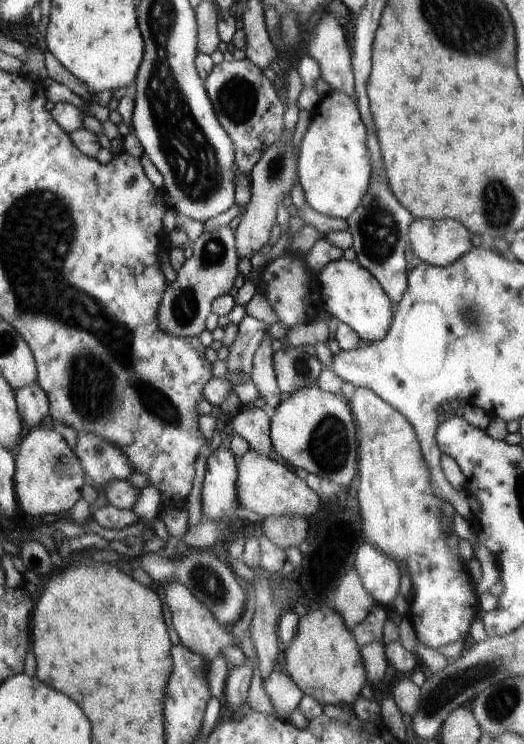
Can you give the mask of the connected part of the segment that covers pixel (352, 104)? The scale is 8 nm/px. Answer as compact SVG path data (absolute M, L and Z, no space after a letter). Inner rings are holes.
M332 89L318 101L304 134L297 156L297 177L306 202L320 214L348 218L356 210L371 179L367 130L360 118L357 102L348 93Z

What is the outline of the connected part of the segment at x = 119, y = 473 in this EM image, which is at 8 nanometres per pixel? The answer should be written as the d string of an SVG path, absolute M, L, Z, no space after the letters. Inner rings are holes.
M78 433L76 448L73 451L77 455L84 472L98 484L97 489L115 480L128 480L129 476L135 472L125 456L116 447L92 433Z

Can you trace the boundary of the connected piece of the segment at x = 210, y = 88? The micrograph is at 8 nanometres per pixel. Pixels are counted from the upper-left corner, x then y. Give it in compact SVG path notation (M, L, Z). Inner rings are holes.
M242 59L215 64L205 78L205 89L212 101L217 119L232 139L235 166L238 172L249 174L264 151L273 148L283 131L285 105L278 98L272 82L252 61Z

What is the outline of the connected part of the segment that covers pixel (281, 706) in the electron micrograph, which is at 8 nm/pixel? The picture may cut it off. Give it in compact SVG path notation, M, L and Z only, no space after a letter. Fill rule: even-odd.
M274 671L261 684L272 703L275 717L288 721L288 716L296 710L305 695L301 688L288 675Z

